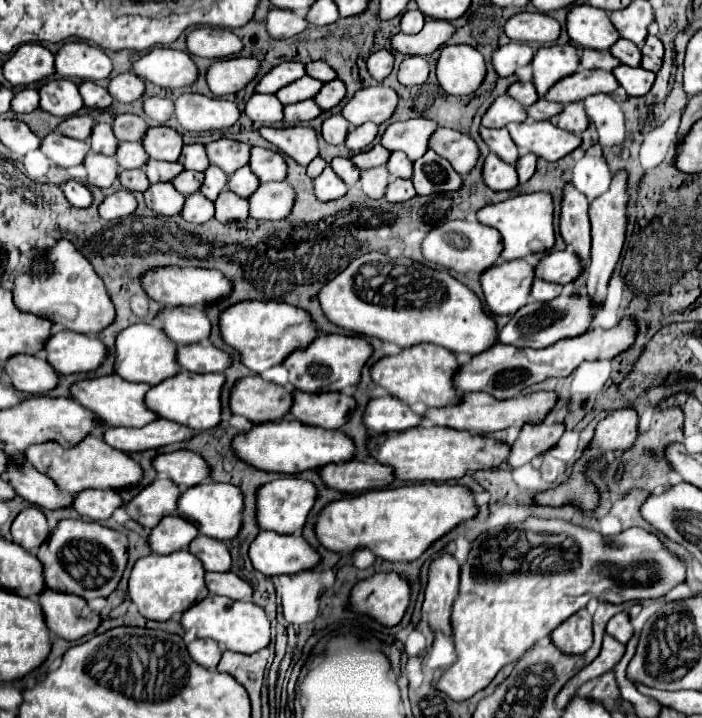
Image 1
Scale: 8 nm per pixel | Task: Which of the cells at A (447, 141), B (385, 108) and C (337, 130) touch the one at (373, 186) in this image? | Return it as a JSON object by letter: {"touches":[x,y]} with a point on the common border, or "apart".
{"A":"apart","B":"apart","C":"apart"}

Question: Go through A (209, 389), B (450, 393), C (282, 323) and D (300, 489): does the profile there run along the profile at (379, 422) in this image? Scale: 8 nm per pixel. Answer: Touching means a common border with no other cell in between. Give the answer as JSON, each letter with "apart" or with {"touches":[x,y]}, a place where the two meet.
{"A":"apart","B":{"touches":[401,401]},"C":"apart","D":"apart"}

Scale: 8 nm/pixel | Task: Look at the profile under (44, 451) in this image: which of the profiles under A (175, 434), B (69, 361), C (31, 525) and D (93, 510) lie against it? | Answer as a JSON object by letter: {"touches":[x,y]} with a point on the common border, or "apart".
{"A":{"touches":[112,446]},"B":"apart","C":"apart","D":{"touches":[97,488]}}

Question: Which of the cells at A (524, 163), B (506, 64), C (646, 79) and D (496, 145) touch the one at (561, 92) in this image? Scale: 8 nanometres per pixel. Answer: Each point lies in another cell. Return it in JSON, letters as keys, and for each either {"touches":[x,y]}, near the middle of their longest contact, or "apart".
{"A":"apart","B":"apart","C":{"touches":[617,80]},"D":"apart"}

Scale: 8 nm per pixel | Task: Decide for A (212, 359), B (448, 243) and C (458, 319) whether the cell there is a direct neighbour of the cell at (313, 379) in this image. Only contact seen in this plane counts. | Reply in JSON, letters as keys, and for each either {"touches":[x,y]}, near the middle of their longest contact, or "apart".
{"A":"apart","B":"apart","C":{"touches":[354,334]}}

